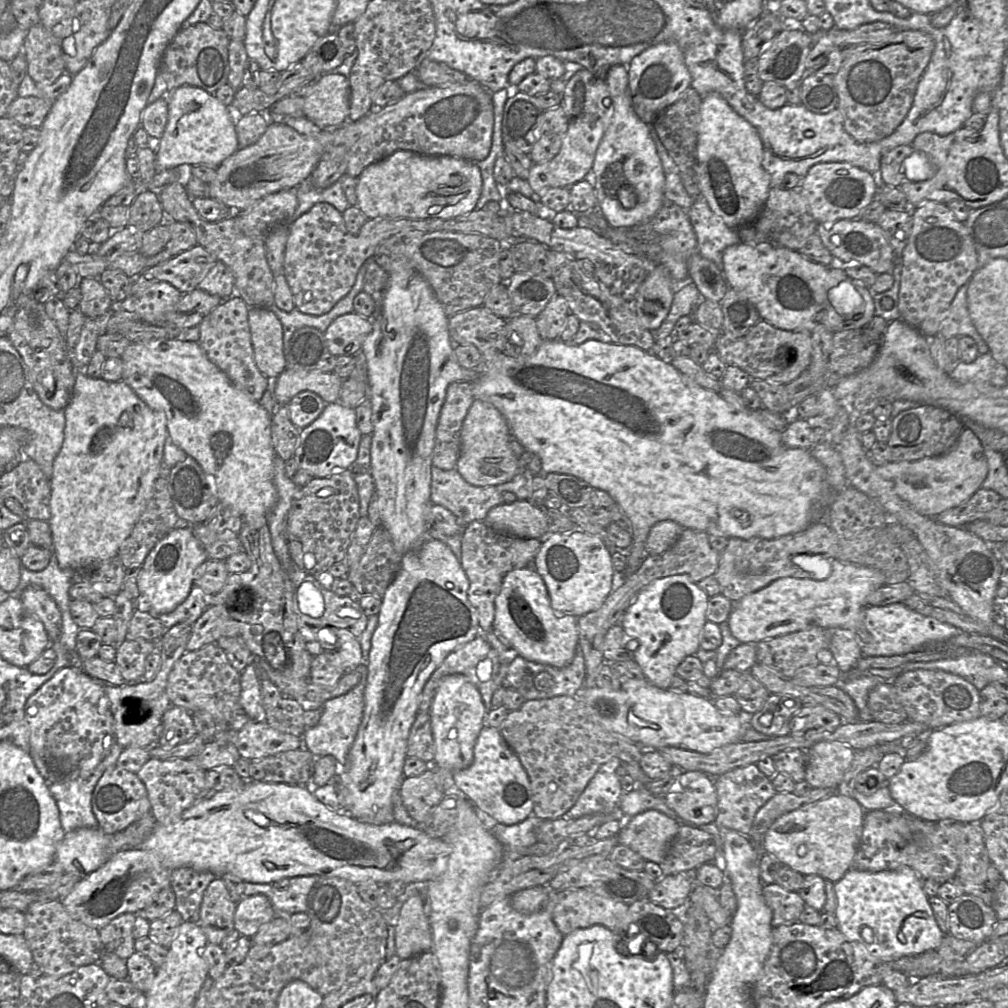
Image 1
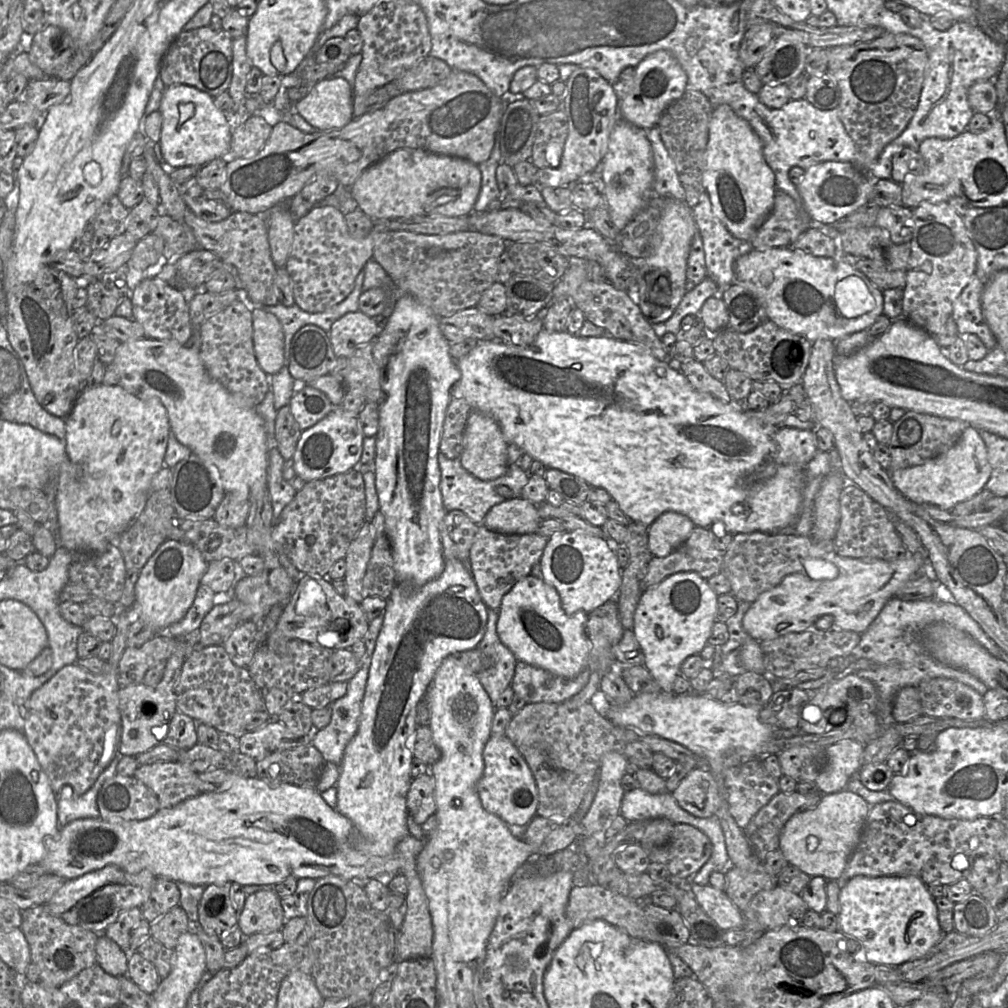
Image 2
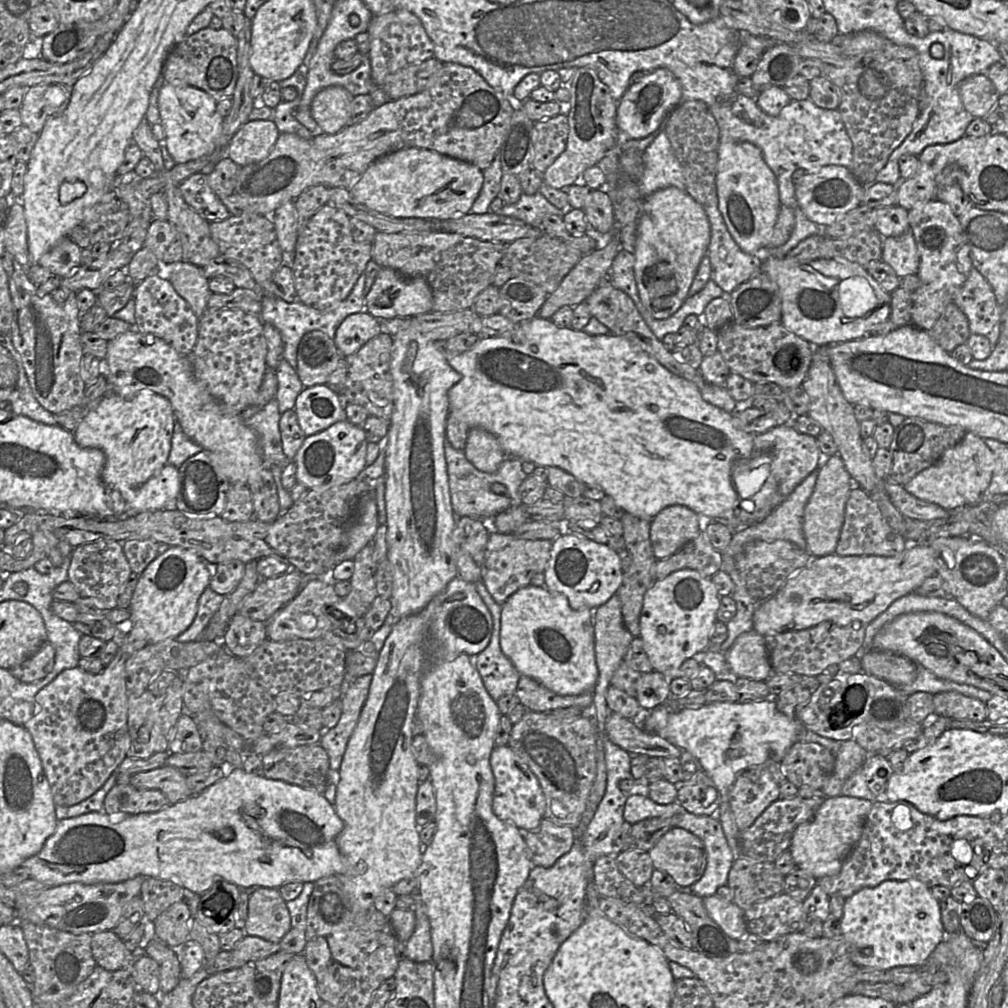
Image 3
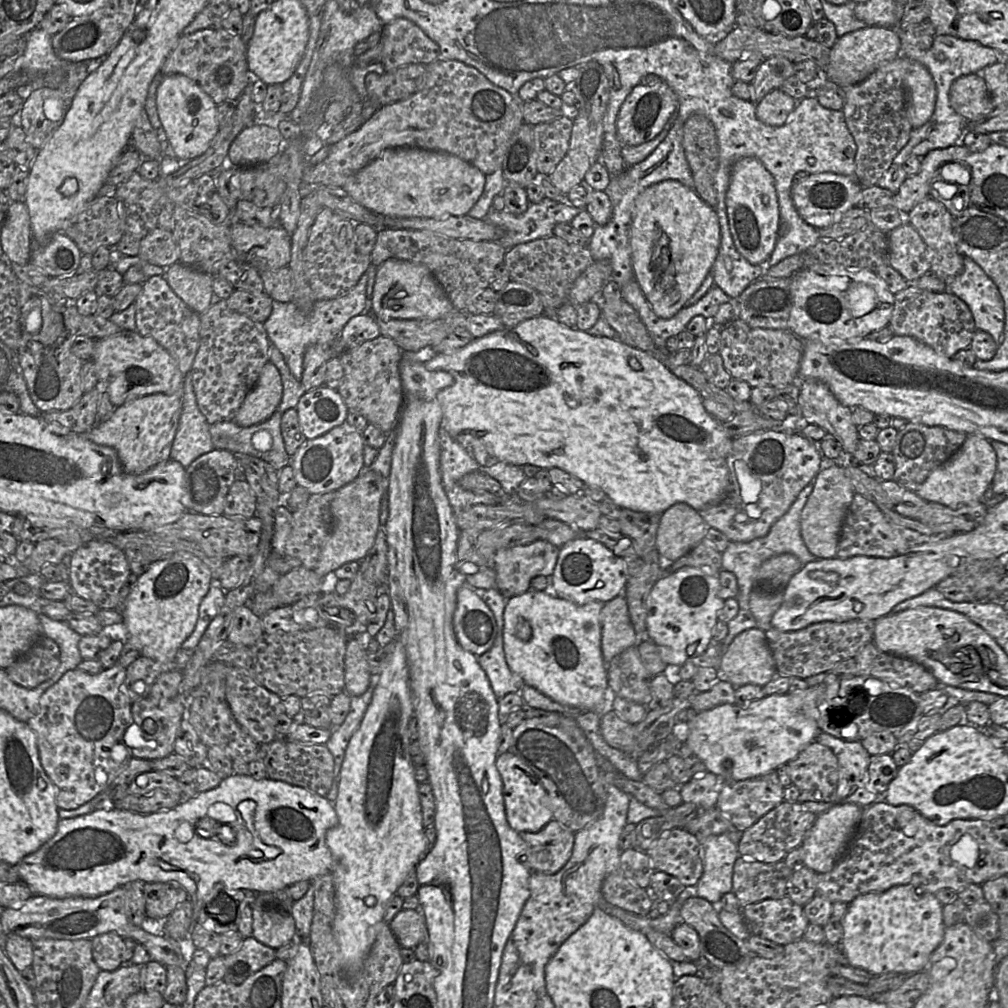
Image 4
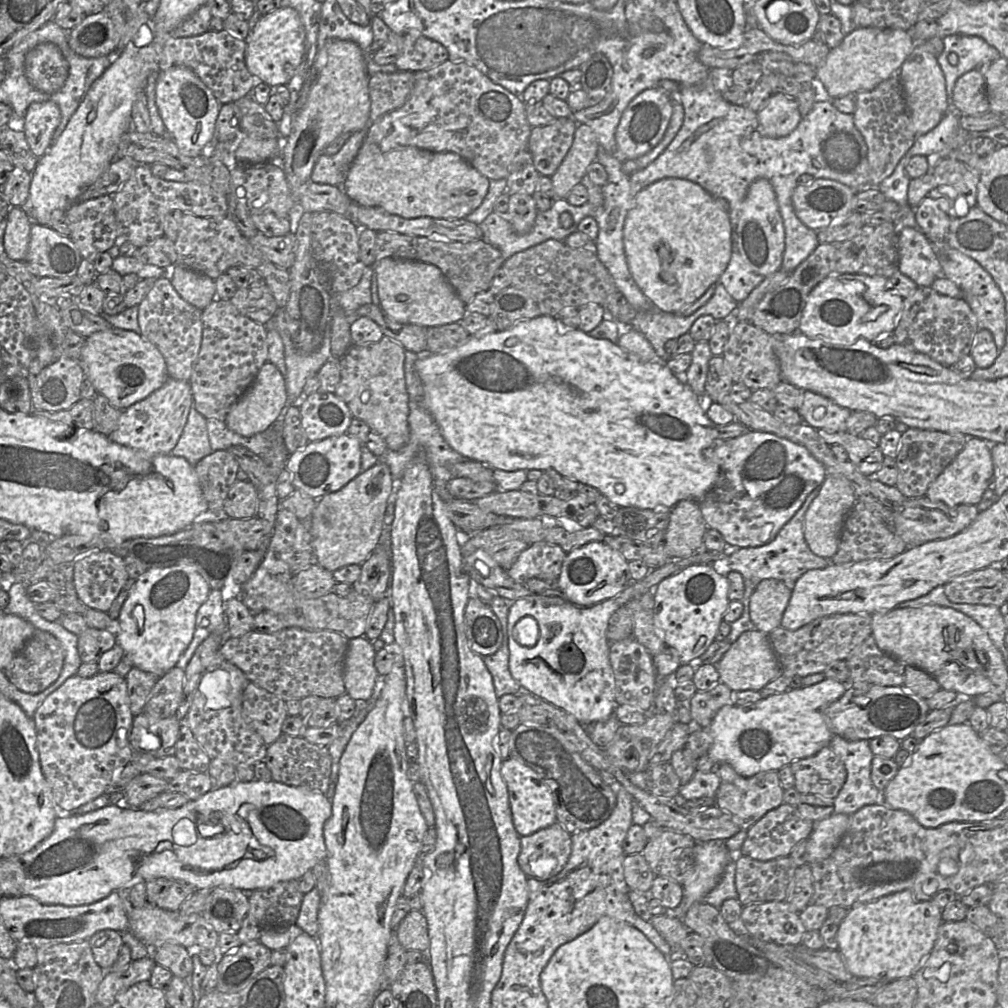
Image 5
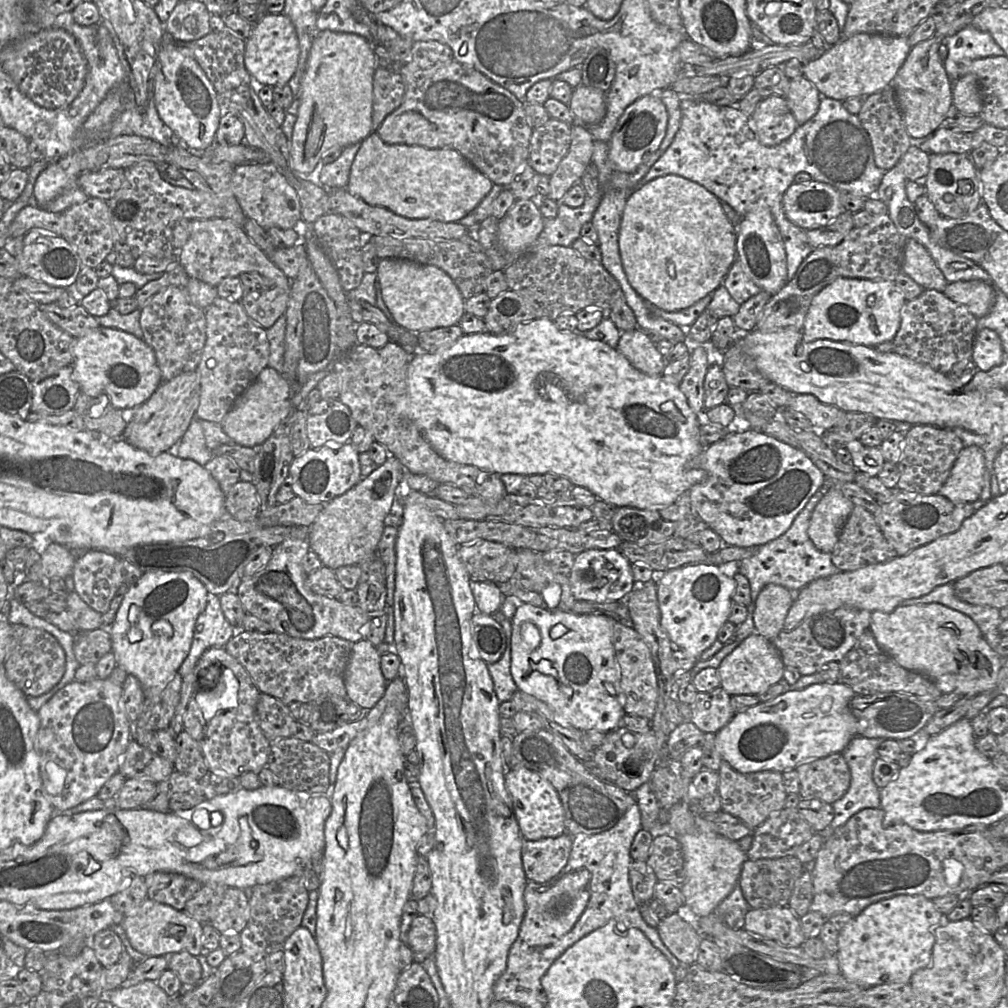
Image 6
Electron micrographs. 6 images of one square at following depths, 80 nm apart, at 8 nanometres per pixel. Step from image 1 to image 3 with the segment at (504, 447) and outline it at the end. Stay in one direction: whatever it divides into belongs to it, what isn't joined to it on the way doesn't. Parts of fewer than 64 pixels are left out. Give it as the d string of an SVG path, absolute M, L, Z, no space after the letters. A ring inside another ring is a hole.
M479 427L469 429L464 453L476 469L486 473L495 472L507 457L498 438Z

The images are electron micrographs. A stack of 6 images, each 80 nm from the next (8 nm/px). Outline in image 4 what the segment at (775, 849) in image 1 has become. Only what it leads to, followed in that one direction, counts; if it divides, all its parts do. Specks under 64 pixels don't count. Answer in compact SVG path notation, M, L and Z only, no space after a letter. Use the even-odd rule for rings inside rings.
M853 803L835 804L828 811L819 814L813 826L806 832L801 848L803 864L816 873L831 871L844 854L850 841L855 835L864 809Z

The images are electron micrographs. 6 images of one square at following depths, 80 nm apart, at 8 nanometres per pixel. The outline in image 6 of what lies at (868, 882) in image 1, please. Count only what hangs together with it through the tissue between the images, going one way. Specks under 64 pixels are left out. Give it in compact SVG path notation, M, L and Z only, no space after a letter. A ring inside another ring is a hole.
M898 895L869 905L838 933L841 974L862 988L910 982L917 970L930 964L934 931L943 921L933 902L921 895Z

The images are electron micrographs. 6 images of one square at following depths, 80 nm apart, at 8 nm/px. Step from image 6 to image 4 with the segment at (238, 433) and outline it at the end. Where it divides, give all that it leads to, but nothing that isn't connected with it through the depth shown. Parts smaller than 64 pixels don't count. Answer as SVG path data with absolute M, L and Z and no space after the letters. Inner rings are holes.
M267 362L256 385L245 397L234 422L242 427L256 425L268 419L278 408L282 398L282 381L278 369Z

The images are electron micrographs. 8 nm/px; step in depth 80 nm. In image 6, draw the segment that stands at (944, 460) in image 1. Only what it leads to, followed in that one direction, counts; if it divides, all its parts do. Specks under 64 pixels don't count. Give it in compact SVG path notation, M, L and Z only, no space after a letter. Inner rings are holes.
M976 445L966 446L959 453L938 494L955 503L973 503L980 498L986 471L982 449Z

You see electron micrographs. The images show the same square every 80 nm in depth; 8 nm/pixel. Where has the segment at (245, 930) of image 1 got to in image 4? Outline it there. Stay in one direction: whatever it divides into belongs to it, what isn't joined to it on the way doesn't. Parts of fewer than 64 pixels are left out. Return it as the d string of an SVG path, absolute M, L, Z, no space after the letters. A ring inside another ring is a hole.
M251 900L252 935L262 944L273 949L289 943L299 937L292 915L283 909L263 905Z

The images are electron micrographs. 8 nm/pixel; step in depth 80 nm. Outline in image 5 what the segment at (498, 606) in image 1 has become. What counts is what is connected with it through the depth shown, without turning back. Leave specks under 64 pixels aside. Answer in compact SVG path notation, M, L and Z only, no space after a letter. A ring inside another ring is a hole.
M705 549L686 558L670 558L661 567L650 569L639 581L632 581L621 593L592 606L576 606L561 596L533 595L513 601L508 612L509 670L521 685L521 690L534 694L548 703L573 715L582 725L593 725L614 714L618 705L615 698L615 678L609 660L610 643L607 628L612 614L634 598L654 591L665 578L691 565L712 564L723 553L711 553Z

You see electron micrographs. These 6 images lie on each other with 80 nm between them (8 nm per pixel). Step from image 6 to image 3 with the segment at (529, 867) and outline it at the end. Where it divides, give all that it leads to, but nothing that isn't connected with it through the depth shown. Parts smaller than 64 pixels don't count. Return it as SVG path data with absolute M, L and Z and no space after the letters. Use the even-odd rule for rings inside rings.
M543 818L537 829L528 830L525 835L533 865L546 868L569 852L574 841L575 829L558 825L548 818Z

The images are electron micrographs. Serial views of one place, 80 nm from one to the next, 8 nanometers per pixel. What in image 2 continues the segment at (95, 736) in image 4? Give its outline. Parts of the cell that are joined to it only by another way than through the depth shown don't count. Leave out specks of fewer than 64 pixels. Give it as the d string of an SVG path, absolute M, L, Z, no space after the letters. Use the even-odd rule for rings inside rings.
M115 605L115 613L111 617L115 626L115 634L110 642L112 653L102 674L94 675L77 663L66 665L36 689L25 702L27 712L23 733L55 794L63 786L69 785L73 788L73 799L83 795L119 755L122 726L118 667L127 648L129 622L125 618L126 609L129 608Z

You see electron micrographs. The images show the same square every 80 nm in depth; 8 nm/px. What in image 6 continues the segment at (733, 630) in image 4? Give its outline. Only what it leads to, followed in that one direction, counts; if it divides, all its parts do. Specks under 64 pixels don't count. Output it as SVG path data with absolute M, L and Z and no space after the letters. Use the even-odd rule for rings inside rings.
M819 489L808 501L803 510L796 516L790 528L777 539L757 548L755 553L738 562L738 571L749 581L751 602L747 606L747 617L736 626L733 636L727 643L736 642L737 646L750 634L755 633L753 612L758 594L767 584L781 585L792 592L792 603L804 586L818 578L837 574L840 570L832 563L831 554L819 551L808 536L810 518L817 503L822 499L824 489Z

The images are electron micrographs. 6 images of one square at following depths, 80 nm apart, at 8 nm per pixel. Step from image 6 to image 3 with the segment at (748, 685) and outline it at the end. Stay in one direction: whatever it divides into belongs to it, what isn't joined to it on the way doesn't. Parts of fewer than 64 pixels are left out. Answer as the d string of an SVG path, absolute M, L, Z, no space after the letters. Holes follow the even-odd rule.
M754 630L739 635L725 658L736 677L766 681L773 673L764 637Z

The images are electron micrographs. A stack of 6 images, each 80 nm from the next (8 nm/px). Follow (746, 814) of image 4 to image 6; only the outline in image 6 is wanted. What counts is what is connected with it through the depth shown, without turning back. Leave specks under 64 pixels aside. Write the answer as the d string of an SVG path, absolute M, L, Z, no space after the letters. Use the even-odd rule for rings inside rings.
M724 761L721 763L719 785L717 792L720 795L722 811L740 819L752 831L761 825L772 814L785 807L787 793L783 785L782 773L774 771L758 771L740 773Z

